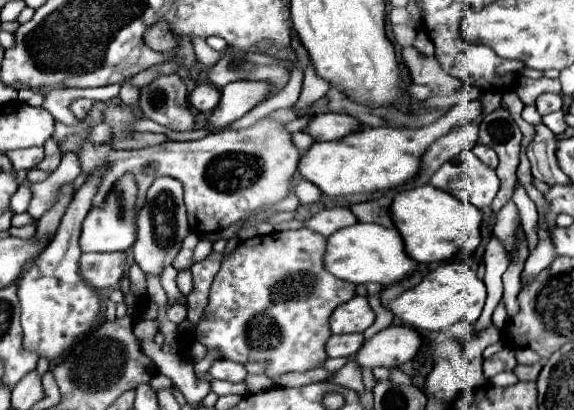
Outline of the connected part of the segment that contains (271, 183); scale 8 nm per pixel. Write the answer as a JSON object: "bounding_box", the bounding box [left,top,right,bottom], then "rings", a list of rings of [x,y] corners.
{"bounding_box":[53,115,301,235],"rings":[[[269,115],[247,129],[225,129],[207,135],[199,141],[165,141],[163,145],[153,145],[149,149],[135,151],[115,151],[109,149],[107,143],[93,143],[91,125],[85,121],[79,121],[77,125],[65,125],[61,121],[55,121],[53,139],[57,141],[57,145],[61,145],[69,135],[79,135],[83,139],[81,151],[77,153],[83,177],[97,173],[97,169],[107,163],[105,175],[99,181],[97,195],[92,202],[93,207],[99,207],[103,203],[105,193],[113,187],[113,181],[117,181],[117,177],[121,177],[121,173],[125,171],[131,171],[137,177],[137,209],[141,209],[145,201],[145,191],[149,189],[153,179],[169,175],[183,183],[189,227],[197,235],[223,231],[225,227],[251,215],[255,209],[285,199],[289,195],[289,181],[295,175],[301,157],[301,153],[291,141],[291,133],[285,129],[285,123]]]}

